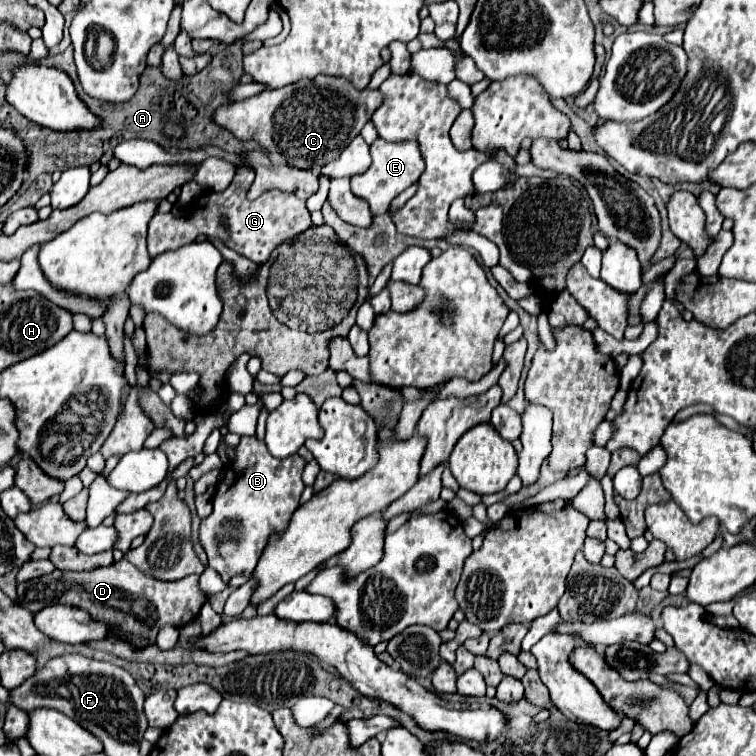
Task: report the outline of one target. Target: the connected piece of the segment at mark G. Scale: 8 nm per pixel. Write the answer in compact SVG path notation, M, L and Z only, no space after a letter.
M240 165L236 169L234 181L228 189L220 193L208 193L206 203L202 207L194 207L188 215L174 215L174 213L154 213L148 225L148 253L156 257L156 253L164 253L166 249L176 249L186 243L192 243L198 235L210 235L220 239L226 247L234 249L236 253L248 257L250 261L262 265L270 259L270 253L284 241L298 237L308 227L312 227L310 211L306 209L304 201L292 193L270 189L264 191L256 201L248 201L246 193L254 181L254 169Z

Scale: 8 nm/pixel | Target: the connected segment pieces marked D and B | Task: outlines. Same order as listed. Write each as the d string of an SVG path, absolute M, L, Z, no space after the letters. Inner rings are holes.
M126 559L114 561L108 567L80 573L56 569L38 579L18 583L18 605L26 607L30 613L38 613L46 605L54 603L72 605L88 611L94 621L118 629L132 643L156 641L156 635L164 625L184 627L198 615L198 609L206 599L208 595L198 589L196 575L188 575L178 581L158 581L134 569L134 565L130 565Z
M256 435L240 437L240 443L234 447L234 459L222 469L224 475L216 485L216 495L212 499L214 511L200 521L200 543L208 555L208 565L220 573L226 585L242 571L244 577L250 577L270 535L288 525L306 487L302 481L304 467L306 459L298 453L276 459Z

